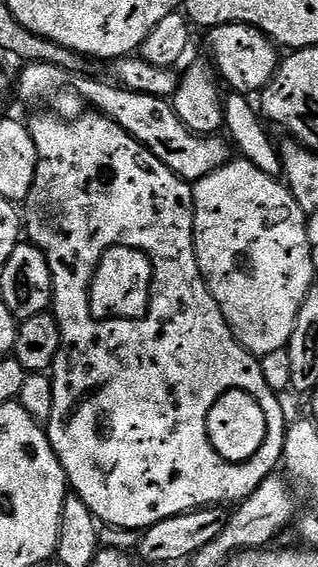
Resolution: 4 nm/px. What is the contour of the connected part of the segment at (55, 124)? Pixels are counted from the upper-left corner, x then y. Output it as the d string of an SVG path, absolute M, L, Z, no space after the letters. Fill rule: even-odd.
M93 110L86 113L86 116L77 116L74 120L64 120L61 116L41 112L27 120L38 161L35 182L31 182L31 190L23 202L23 228L28 239L45 255L51 266L51 312L57 317L57 325L61 331L59 354L51 369L55 406L51 406L47 435L53 452L63 466L72 495L79 497L102 525L144 530L155 526L155 522L163 522L172 516L183 516L186 512L197 511L198 508L233 506L246 500L268 476L274 475L276 468L273 467L282 463L287 419L285 420L285 412L277 401L280 400L278 393L273 392L271 386L267 386L267 378L263 378L260 359L245 349L233 336L229 323L223 318L199 270L199 262L193 249L193 184L180 180L167 166L163 166L163 162L159 162L159 158L155 158L155 154L151 154L151 150L131 138L131 134L124 132L114 120L108 120ZM227 390L247 390L257 395L258 399L261 399L262 408L265 408L269 424L272 425L270 445L263 448L261 454L249 464L233 464L231 458L225 458L219 452L219 446L215 446L211 436L211 410Z

